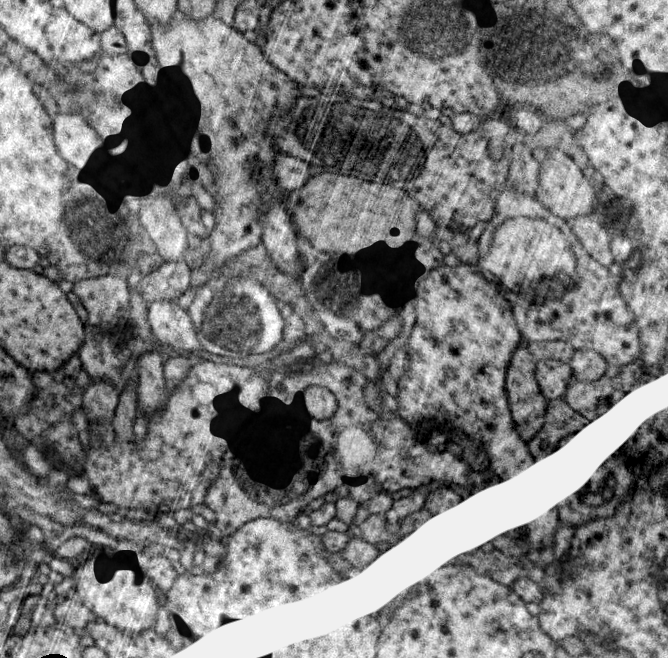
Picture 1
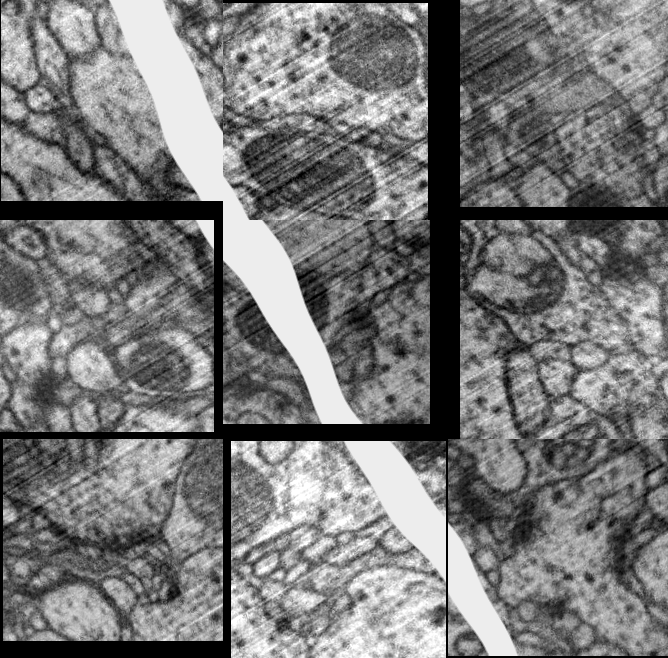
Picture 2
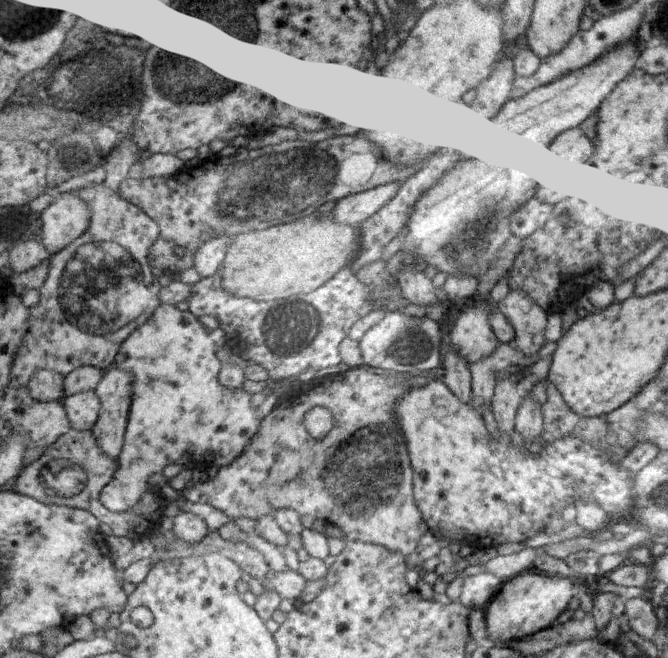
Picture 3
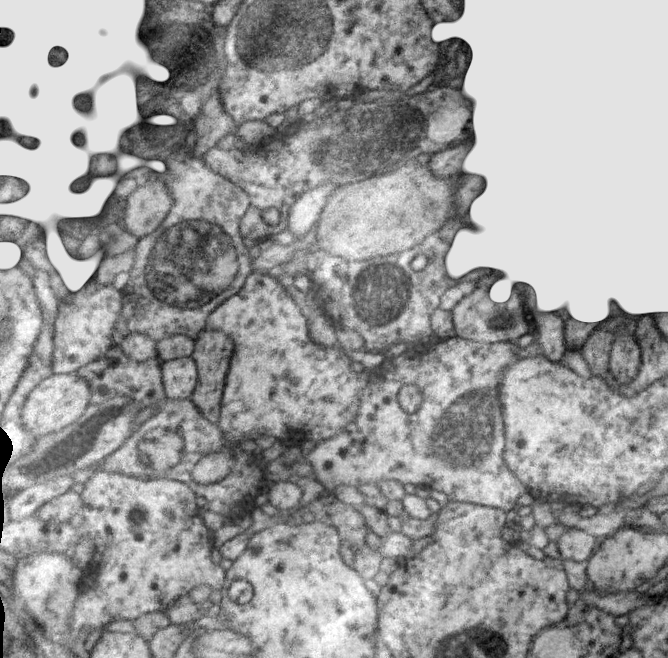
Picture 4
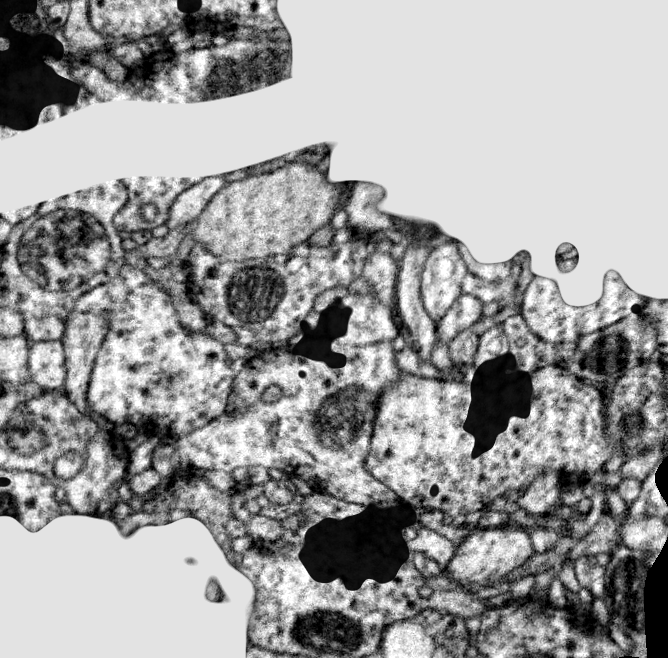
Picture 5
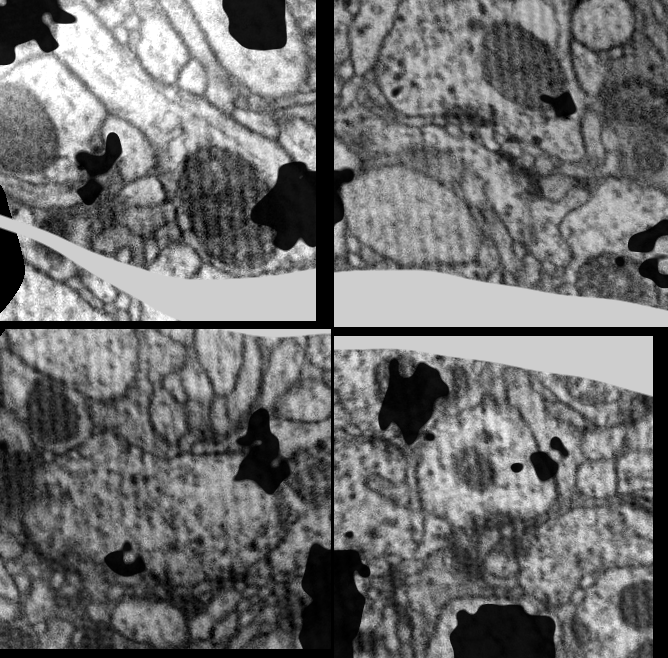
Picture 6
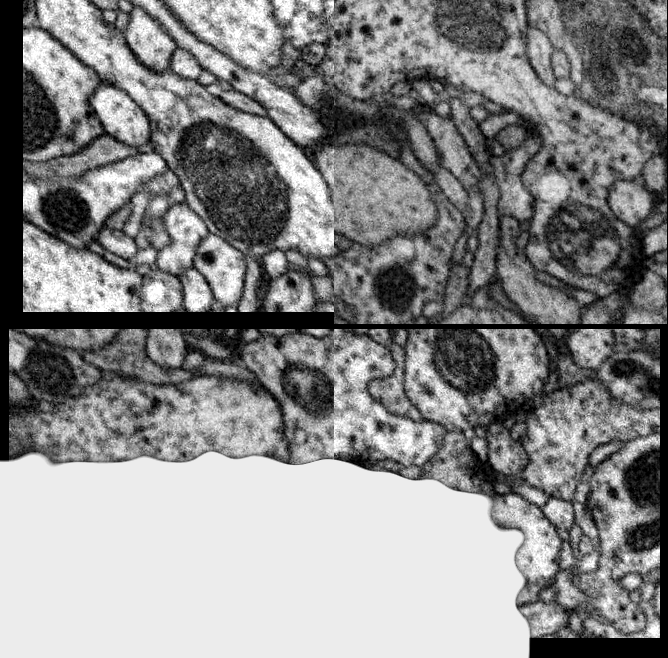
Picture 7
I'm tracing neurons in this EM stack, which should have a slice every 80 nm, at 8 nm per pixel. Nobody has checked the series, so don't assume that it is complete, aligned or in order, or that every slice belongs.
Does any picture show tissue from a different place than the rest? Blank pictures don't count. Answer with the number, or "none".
none

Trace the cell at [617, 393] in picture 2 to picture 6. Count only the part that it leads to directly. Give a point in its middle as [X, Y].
[629, 463]

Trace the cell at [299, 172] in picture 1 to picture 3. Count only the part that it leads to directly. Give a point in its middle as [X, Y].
[355, 210]

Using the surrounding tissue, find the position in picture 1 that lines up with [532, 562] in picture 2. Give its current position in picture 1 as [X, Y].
[577, 599]

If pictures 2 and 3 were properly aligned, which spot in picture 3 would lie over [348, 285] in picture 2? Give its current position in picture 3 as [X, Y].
[243, 313]

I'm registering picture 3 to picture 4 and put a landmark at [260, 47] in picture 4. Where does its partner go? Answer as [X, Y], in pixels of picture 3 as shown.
[176, 81]

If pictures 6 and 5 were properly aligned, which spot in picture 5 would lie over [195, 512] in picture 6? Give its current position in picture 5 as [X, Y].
[459, 441]

